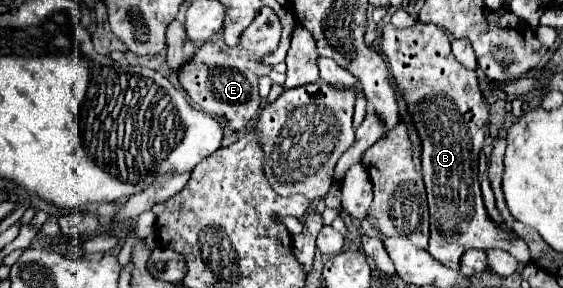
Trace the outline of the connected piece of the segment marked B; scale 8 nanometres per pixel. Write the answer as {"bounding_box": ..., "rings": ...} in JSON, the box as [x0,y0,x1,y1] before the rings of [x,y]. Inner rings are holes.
{"bounding_box":[377,24,531,270],"rings":[[[383,24],[377,34],[379,50],[387,58],[395,88],[403,96],[423,144],[421,172],[431,216],[427,252],[453,270],[459,270],[459,258],[469,248],[501,248],[511,252],[521,264],[529,264],[531,254],[523,238],[515,232],[505,232],[483,204],[477,158],[489,134],[491,108],[481,94],[477,72],[455,60],[449,36],[435,24],[415,24],[405,30]]]}

